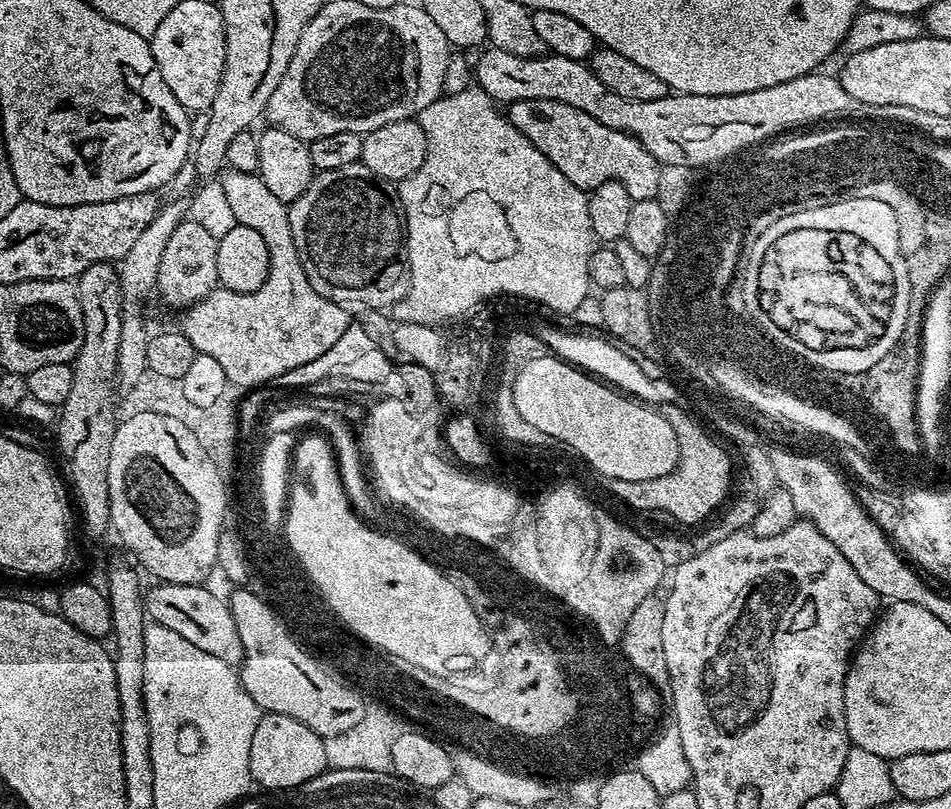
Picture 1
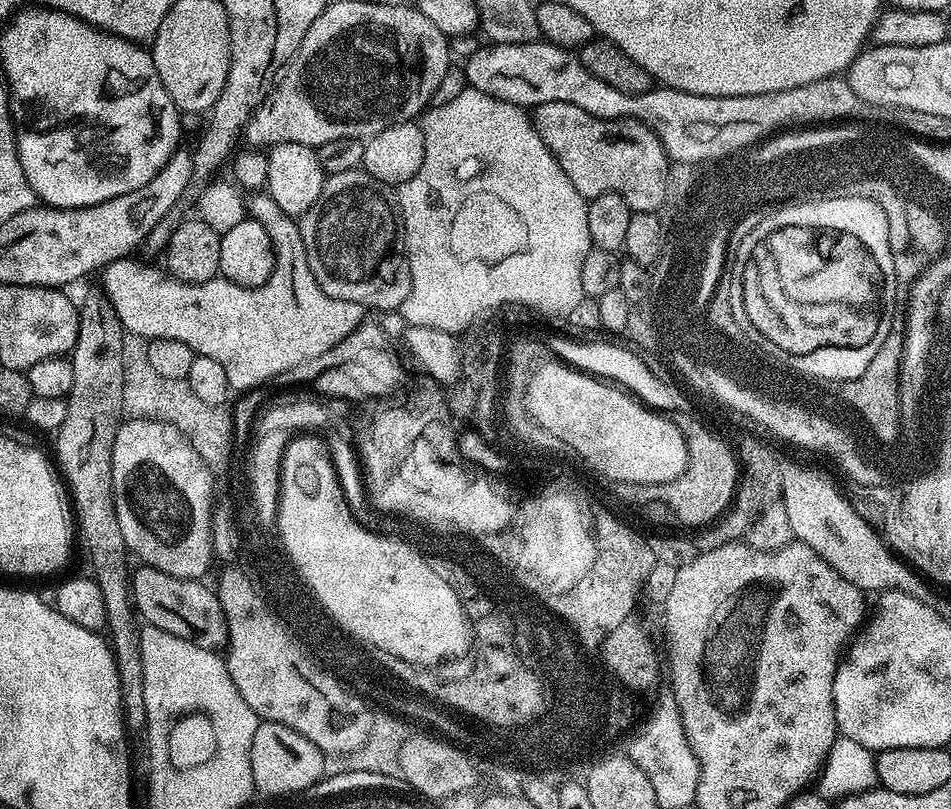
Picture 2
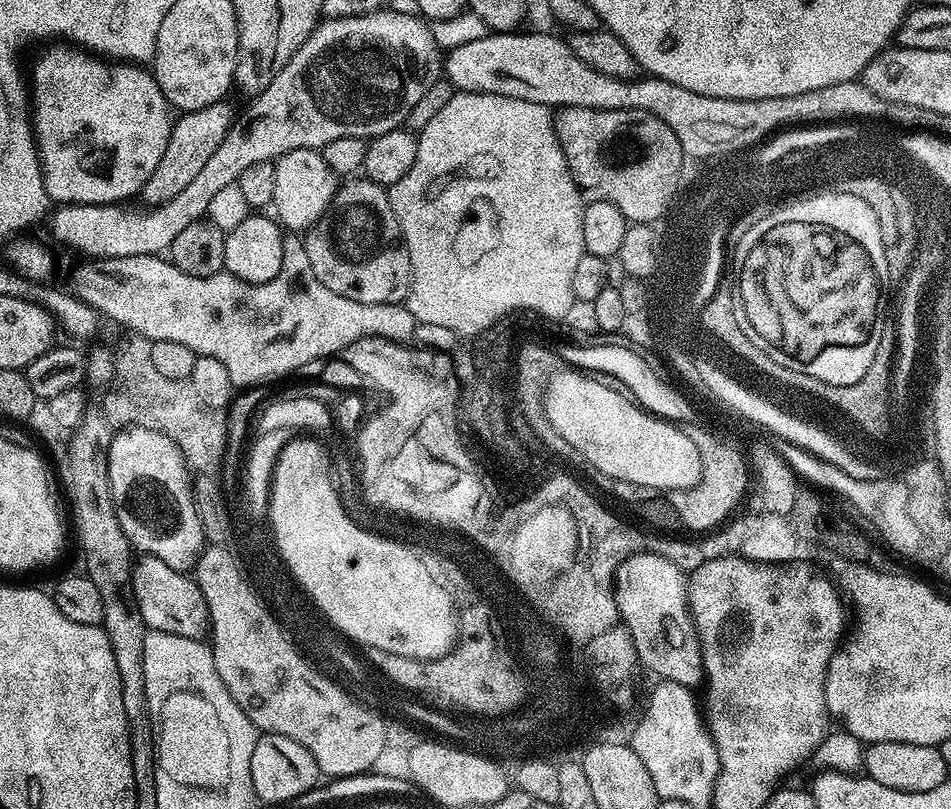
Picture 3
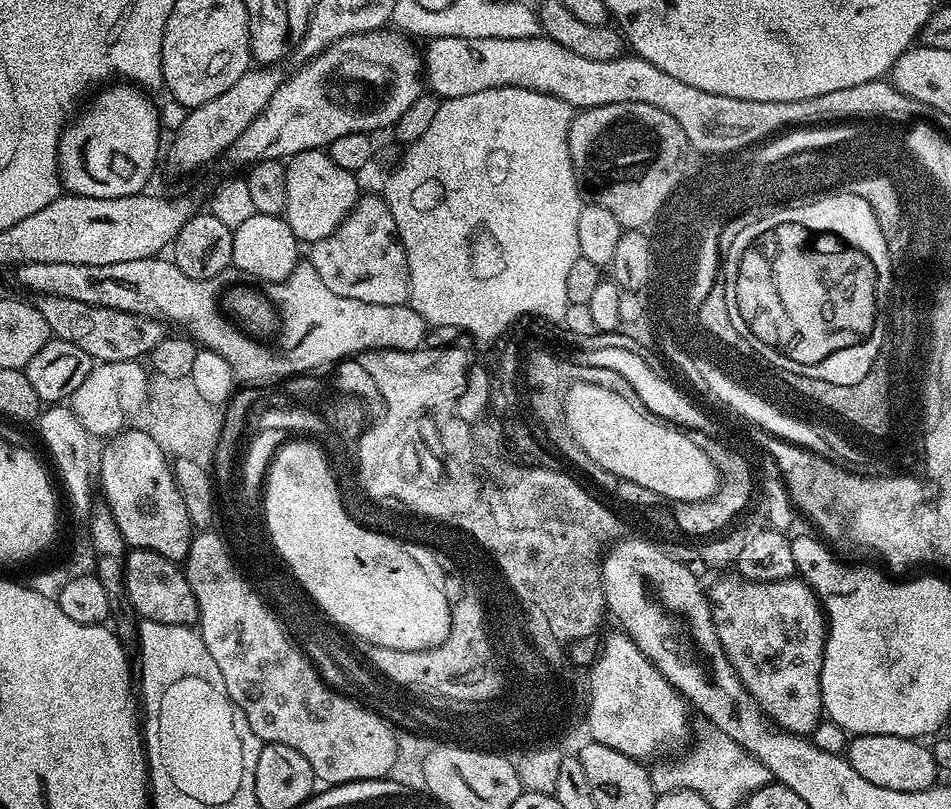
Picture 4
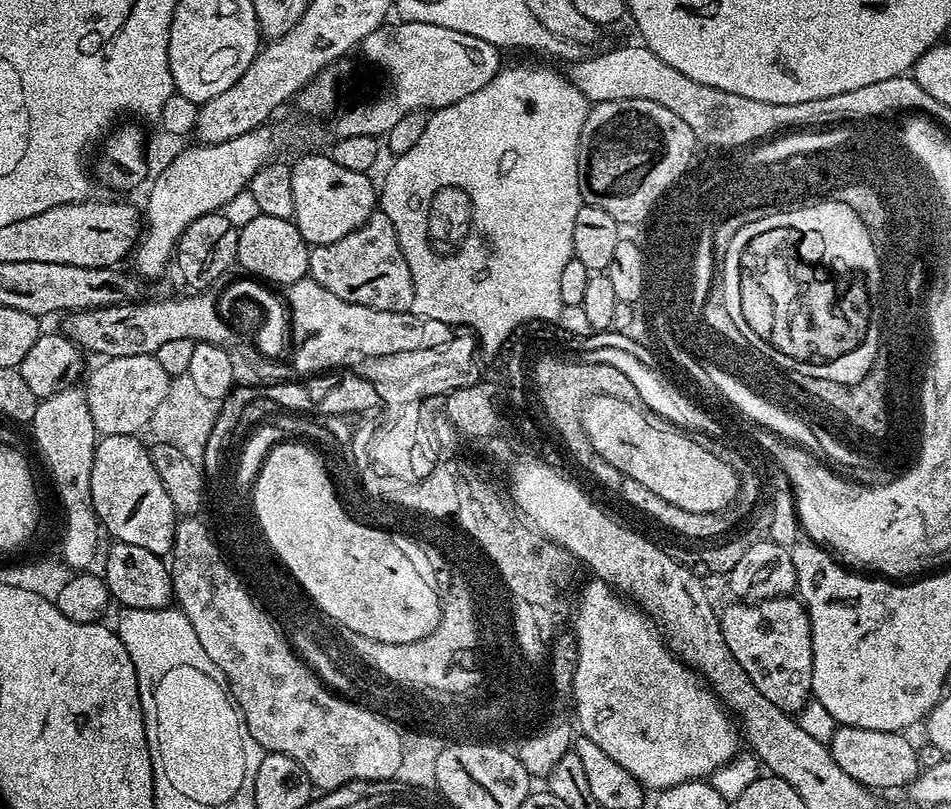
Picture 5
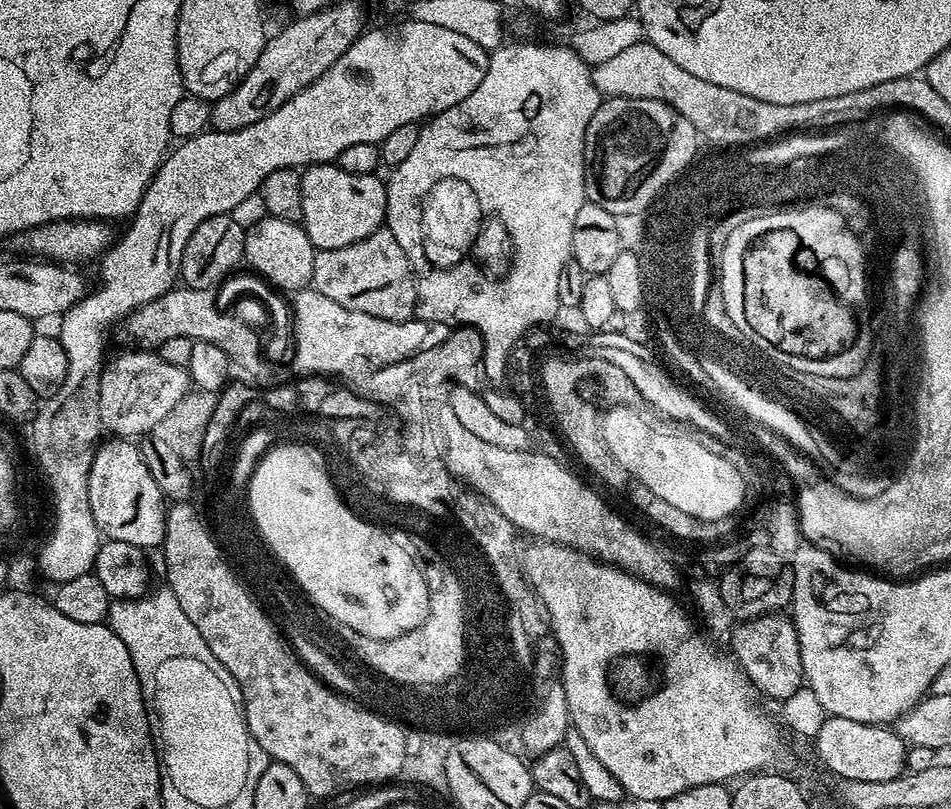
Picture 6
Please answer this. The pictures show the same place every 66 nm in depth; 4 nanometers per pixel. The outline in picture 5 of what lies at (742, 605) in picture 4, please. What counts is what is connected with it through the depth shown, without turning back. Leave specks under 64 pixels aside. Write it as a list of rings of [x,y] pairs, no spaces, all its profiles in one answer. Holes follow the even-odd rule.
[[[792,594],[756,603],[732,602],[719,617],[722,638],[726,638],[730,654],[746,670],[750,682],[783,712],[799,713],[812,696],[814,666],[810,618],[804,605]]]

